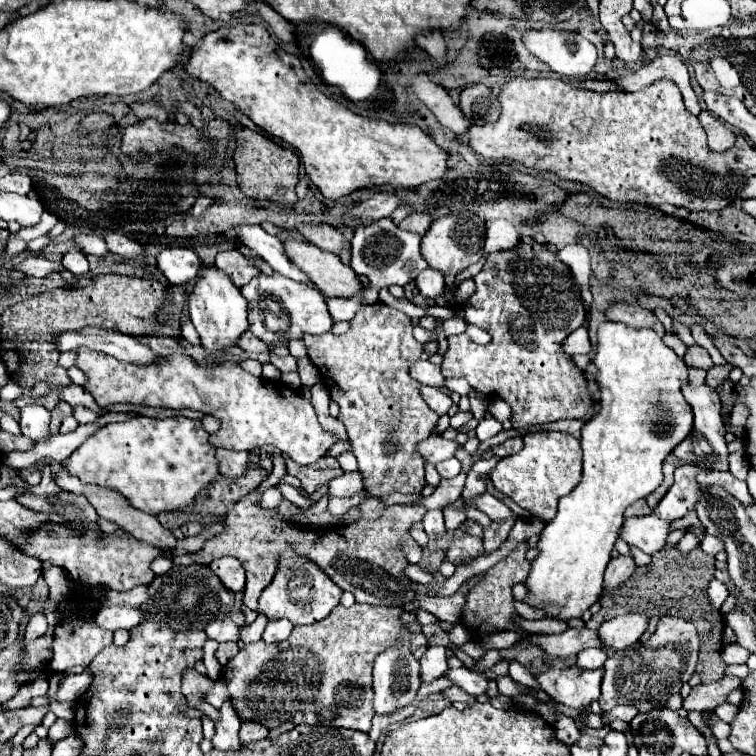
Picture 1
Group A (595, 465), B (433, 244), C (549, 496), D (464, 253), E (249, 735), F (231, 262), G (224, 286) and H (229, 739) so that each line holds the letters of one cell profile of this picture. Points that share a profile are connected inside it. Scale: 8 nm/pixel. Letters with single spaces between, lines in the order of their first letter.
A
B D
C
E
F
G
H

